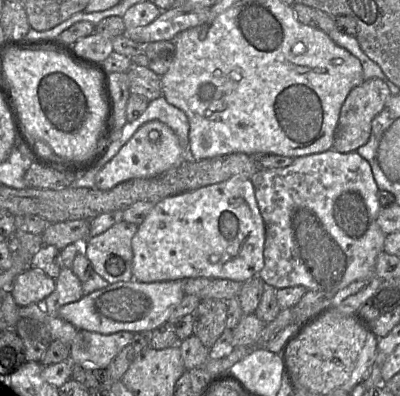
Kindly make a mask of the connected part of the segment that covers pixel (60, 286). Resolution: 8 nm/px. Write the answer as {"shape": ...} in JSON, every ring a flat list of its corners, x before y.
{"shape":[[62,268,55,280,55,290,42,302,45,310,51,316,59,316,59,310,63,305,76,302,84,296,83,282,71,268]]}

